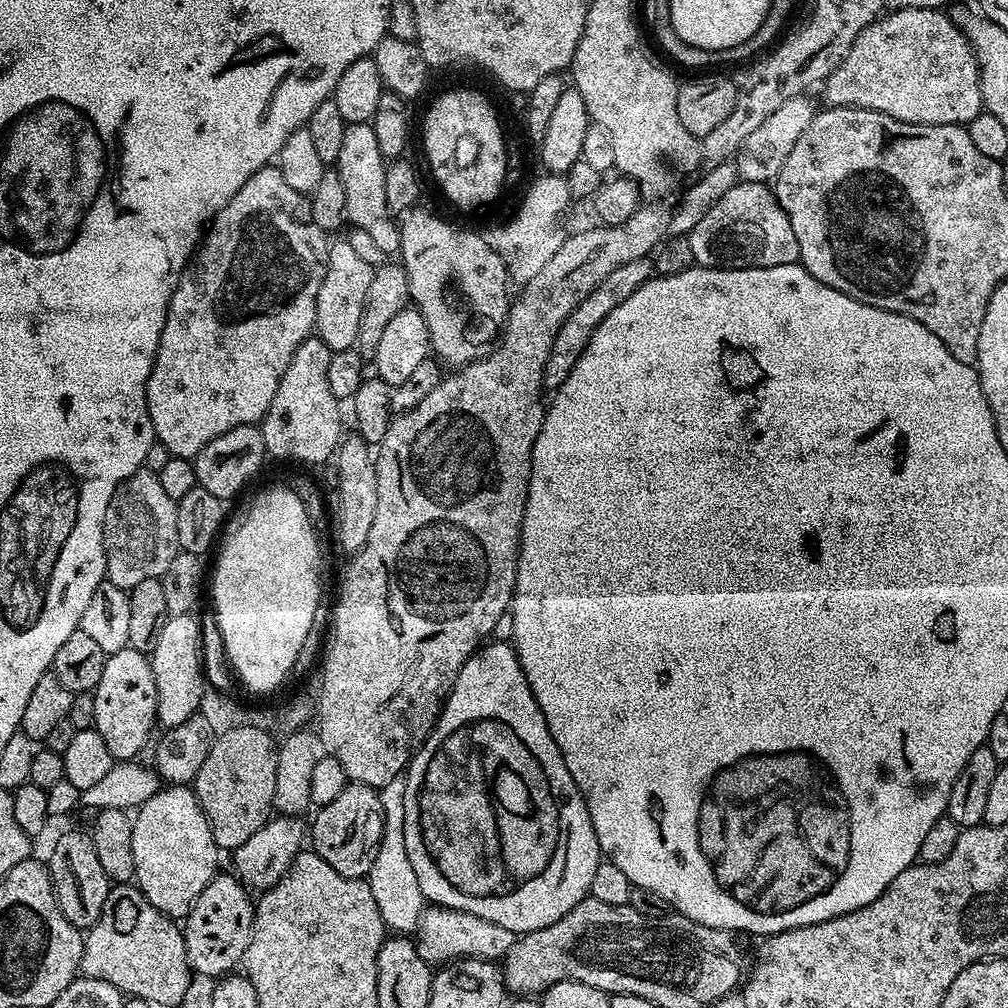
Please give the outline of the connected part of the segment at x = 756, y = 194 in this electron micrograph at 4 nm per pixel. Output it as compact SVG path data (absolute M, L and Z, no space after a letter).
M736 183L687 238L701 268L769 268L795 264L800 259L794 226L767 183Z

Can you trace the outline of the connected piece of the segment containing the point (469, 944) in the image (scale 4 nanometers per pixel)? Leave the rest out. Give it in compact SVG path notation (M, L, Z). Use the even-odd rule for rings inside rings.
M441 906L425 907L420 916L419 927L414 933L420 957L432 966L444 966L465 958L496 962L511 950L517 939L517 933L506 930L494 922L486 922L469 912L459 912Z

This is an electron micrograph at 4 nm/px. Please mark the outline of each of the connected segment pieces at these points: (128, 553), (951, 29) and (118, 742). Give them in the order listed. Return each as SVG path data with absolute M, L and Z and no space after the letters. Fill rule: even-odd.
M147 470L135 472L120 485L110 506L106 506L104 553L107 583L130 590L146 578L159 580L166 570L170 570L170 562L174 562L180 552L176 501L164 493L156 473Z
M897 8L873 20L870 26L866 26L862 30L862 34L858 34L858 38L854 42L854 46L850 46L846 58L842 58L838 67L828 75L827 80L823 81L823 88L825 105L833 108L869 108L870 110L878 110L898 122L910 122L911 124L959 124L967 126L984 108L984 99L980 89L980 66L972 54L968 39L953 23L952 17L947 11L934 8Z
M129 647L111 653L104 661L102 678L92 697L94 727L98 734L102 734L113 761L135 761L146 737L157 727L156 683L151 659Z

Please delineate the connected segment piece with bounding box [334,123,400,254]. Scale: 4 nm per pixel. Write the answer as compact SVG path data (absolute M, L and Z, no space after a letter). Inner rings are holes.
M371 123L349 124L342 138L342 150L338 154L334 171L342 178L342 190L346 192L346 216L372 239L380 252L400 251L400 225L386 206L386 158L378 150L378 137Z

